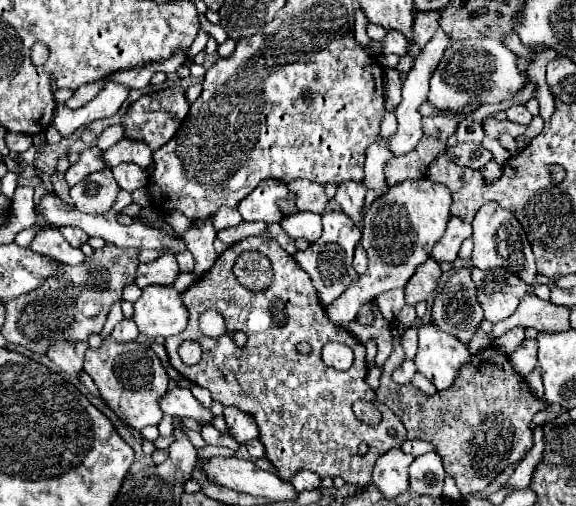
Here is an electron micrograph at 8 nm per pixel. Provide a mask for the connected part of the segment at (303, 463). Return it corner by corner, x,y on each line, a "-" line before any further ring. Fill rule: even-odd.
264,232
264,236
244,238
230,246
224,254
220,254
214,268
182,294
182,300
190,310
190,322
184,332
166,338
164,346
170,364
190,382
208,388
212,400
222,406
236,406
256,418
266,458
278,468
282,480
290,480
298,470
310,470
320,478
340,476
352,486
366,486
372,480
376,458
392,448
400,448
406,440
404,424
384,404
378,406
382,412
382,426
366,426
354,416
354,400
362,398
376,402
374,390
366,384
366,348
362,342
354,340
346,328
330,324
326,308
322,308
310,276
298,268
296,260
286,254
268,232
-
246,250
262,252
272,262
274,280
262,292
244,288
232,274
236,258
-
210,308
224,316
228,328
224,336
210,338
200,332
198,316
-
236,330
242,330
248,336
246,348
238,348
234,344
232,334
-
254,332
262,332
262,338
256,338
256,342
-
186,340
194,340
202,346
202,360
194,366
186,366
178,356
178,346
-
330,340
342,342
354,350
354,364
350,370
338,372
322,362
322,346
-
298,342
308,342
312,346
312,354
298,354
-
390,428
396,430
396,436
388,434
-
362,442
370,446
366,456
358,454
358,446

